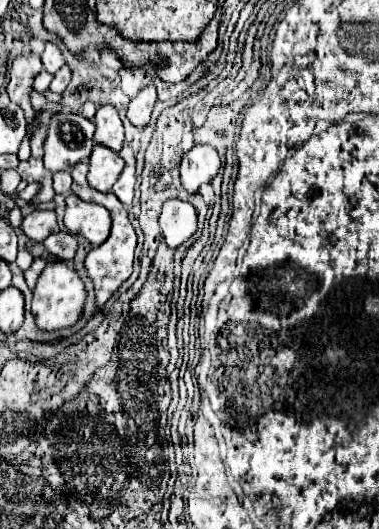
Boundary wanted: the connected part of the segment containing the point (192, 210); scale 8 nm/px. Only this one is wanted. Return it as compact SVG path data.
M179 198L167 200L163 204L159 226L165 242L171 248L177 248L197 230L197 208L191 202L181 202Z

